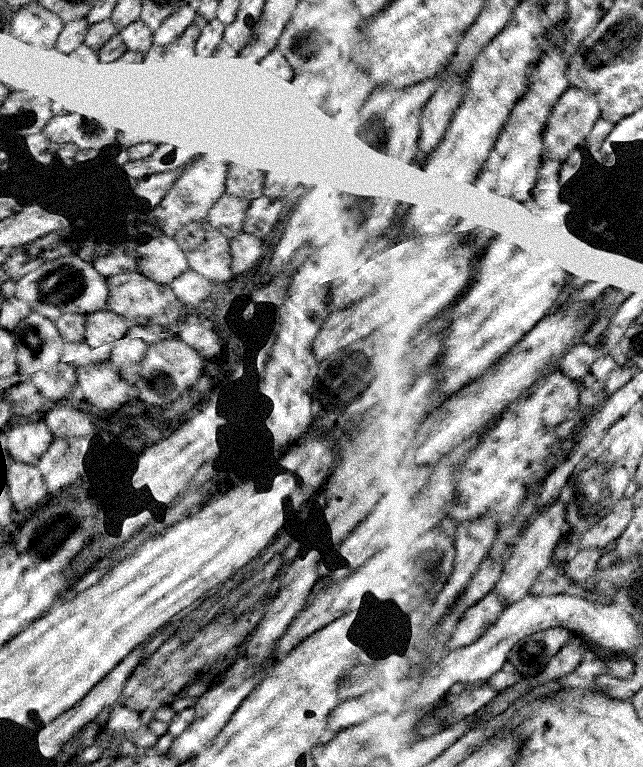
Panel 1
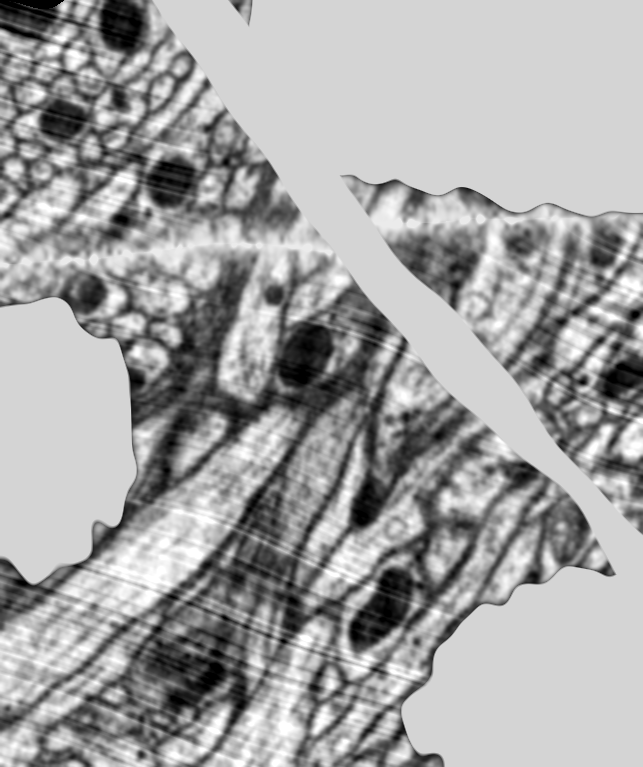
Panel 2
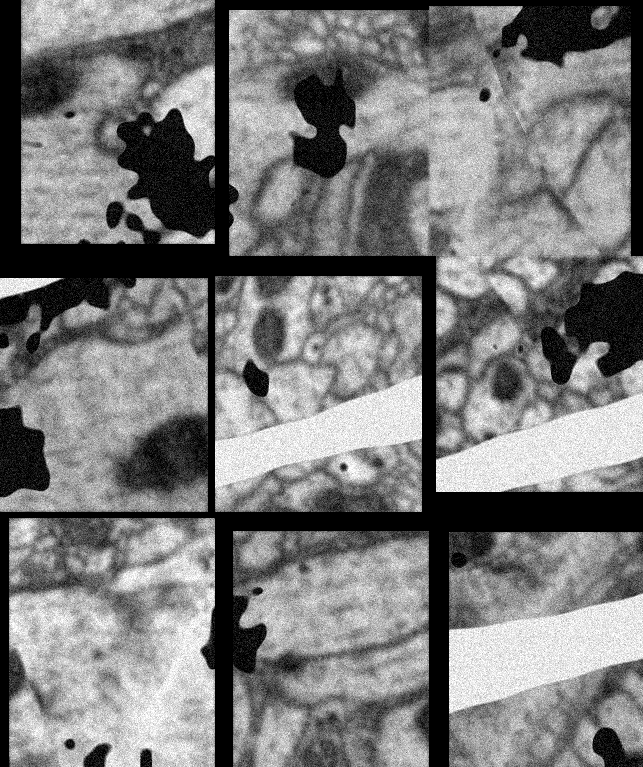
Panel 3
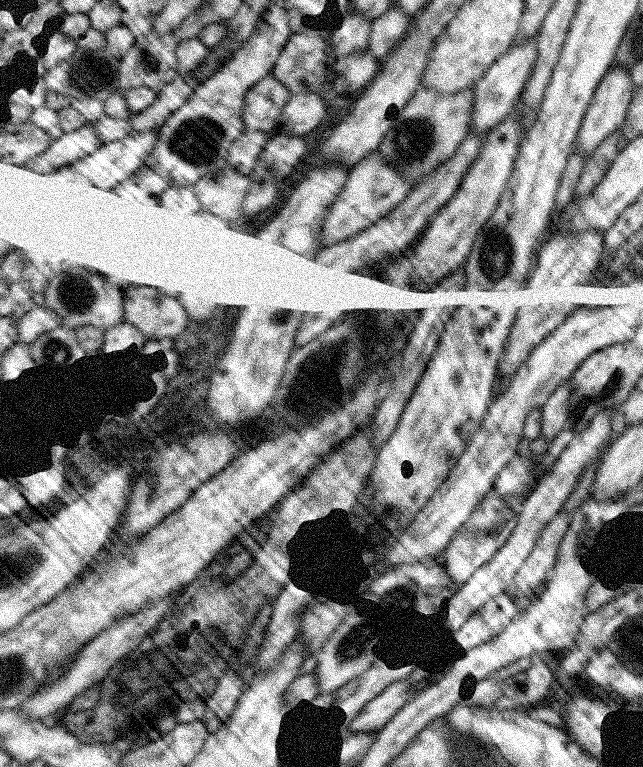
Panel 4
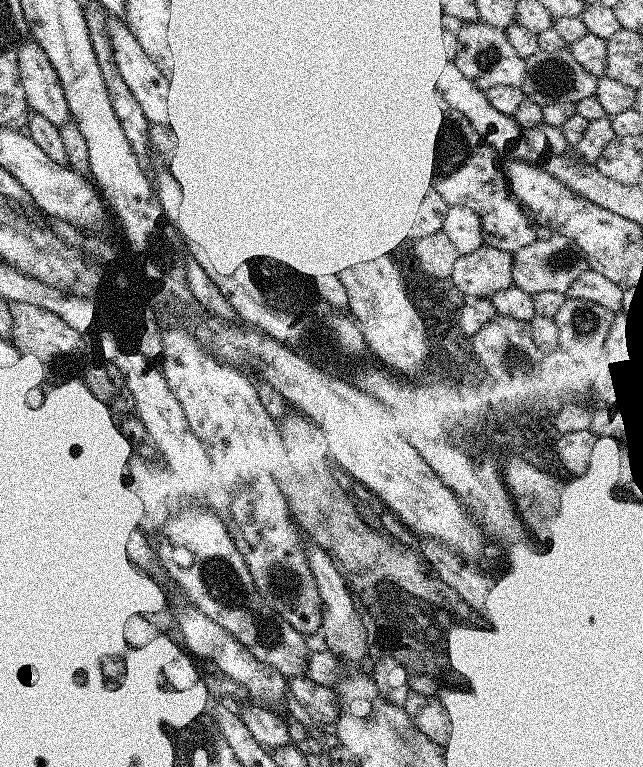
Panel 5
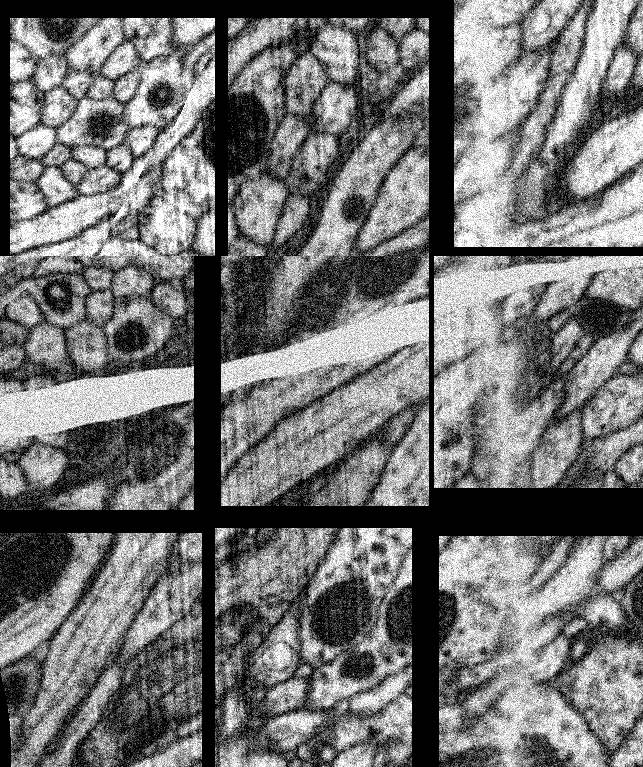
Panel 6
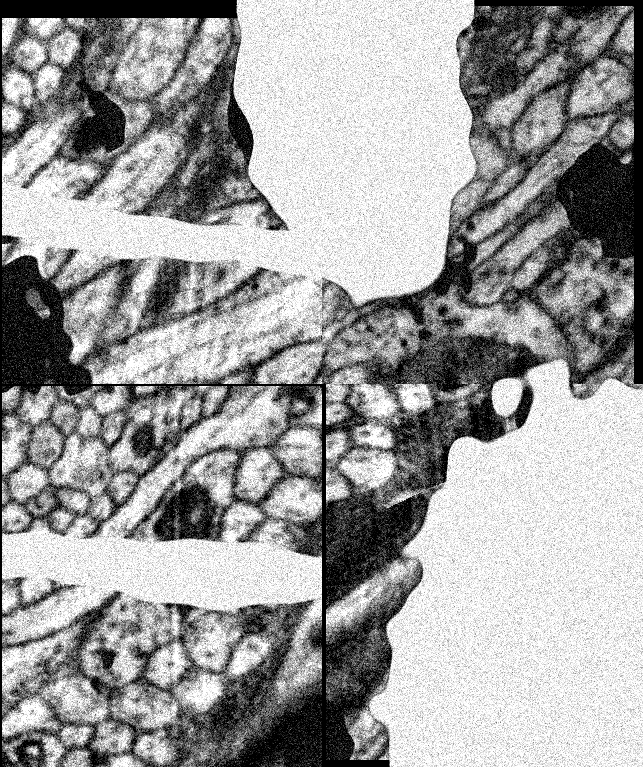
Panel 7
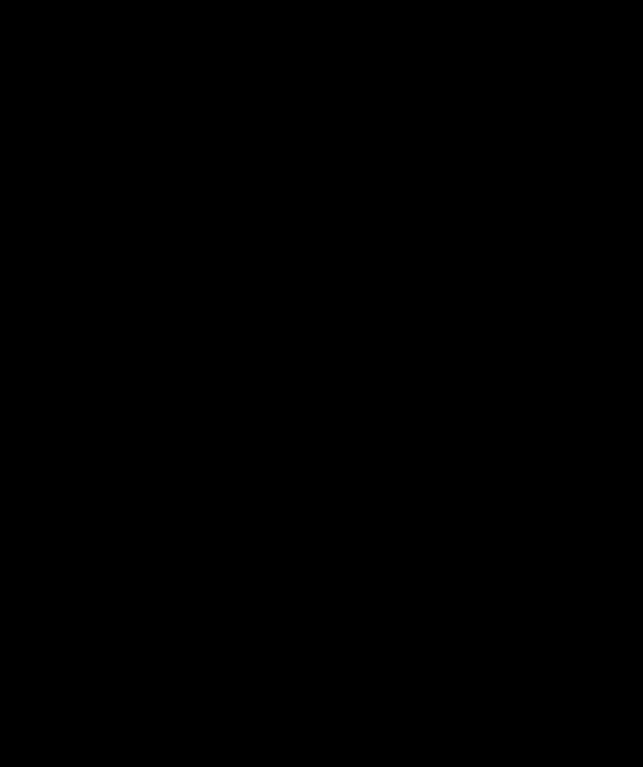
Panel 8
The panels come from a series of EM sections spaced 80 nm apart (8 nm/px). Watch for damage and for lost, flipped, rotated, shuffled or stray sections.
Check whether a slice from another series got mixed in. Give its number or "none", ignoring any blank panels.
3

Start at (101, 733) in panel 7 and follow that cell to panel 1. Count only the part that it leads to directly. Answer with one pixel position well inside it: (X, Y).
(106, 328)

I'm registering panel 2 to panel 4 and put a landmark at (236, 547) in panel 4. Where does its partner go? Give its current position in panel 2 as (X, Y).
(253, 512)

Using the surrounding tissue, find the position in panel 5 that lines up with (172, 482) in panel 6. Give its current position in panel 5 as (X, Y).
(453, 472)

